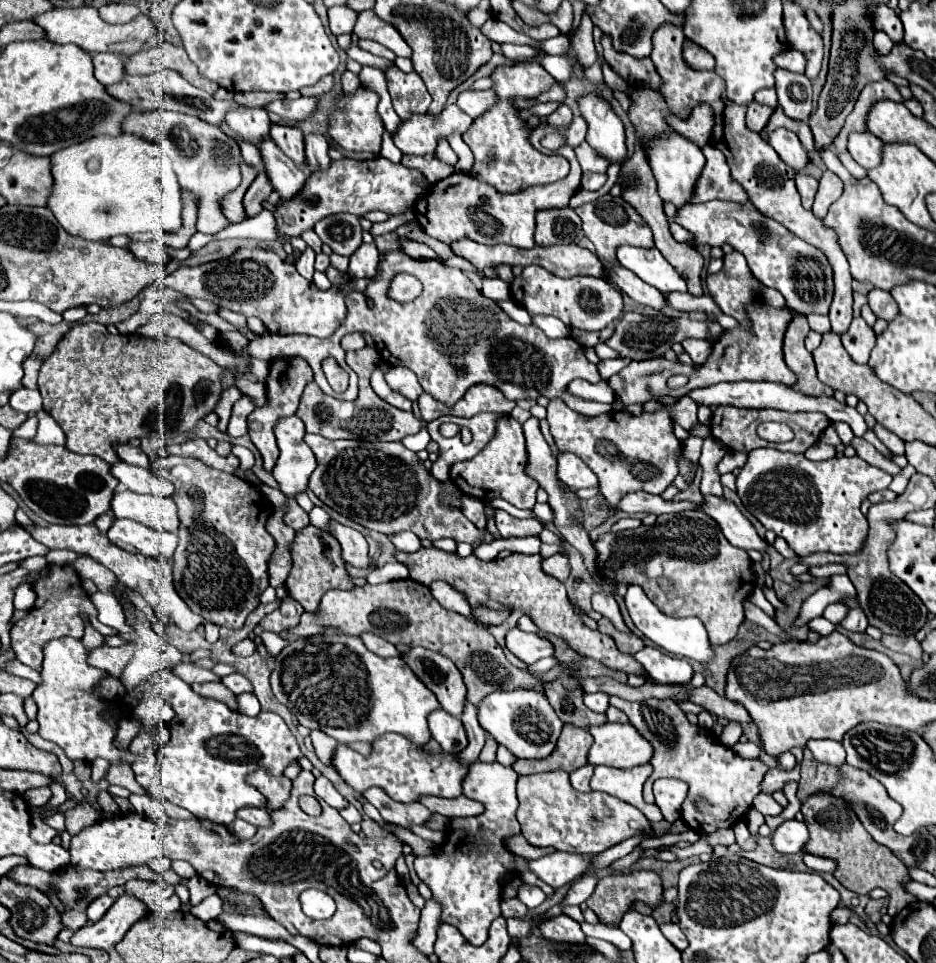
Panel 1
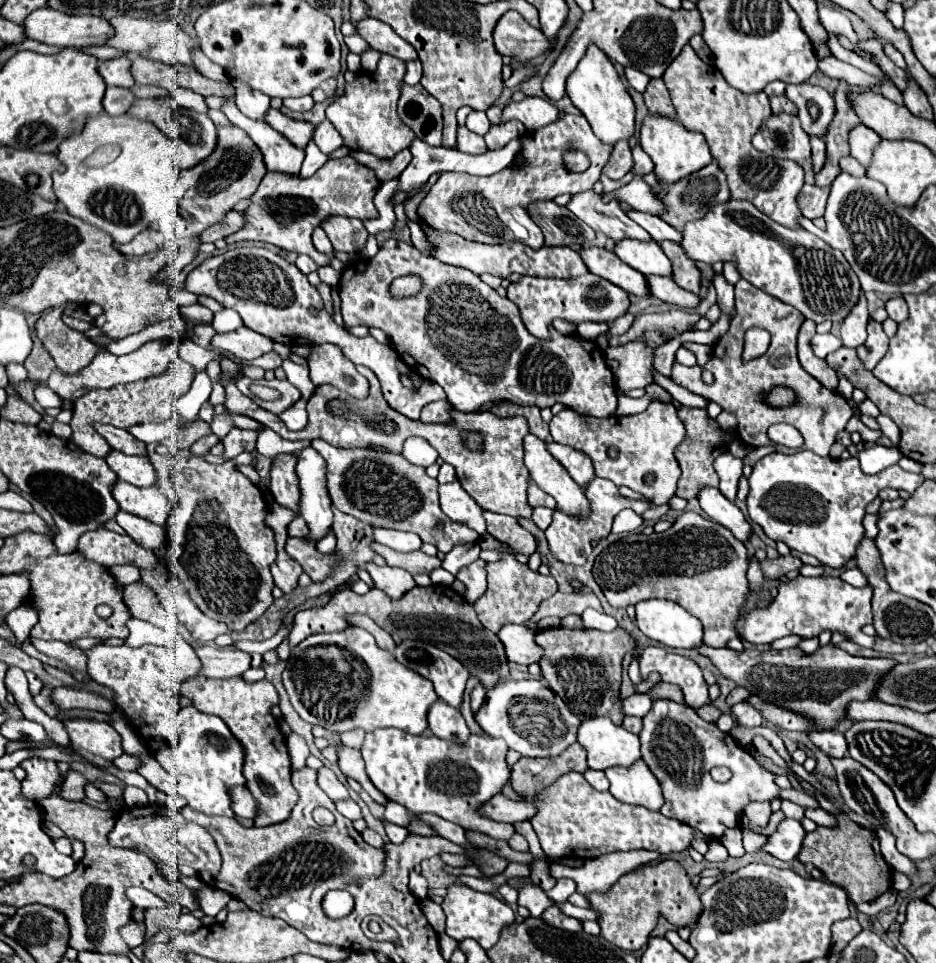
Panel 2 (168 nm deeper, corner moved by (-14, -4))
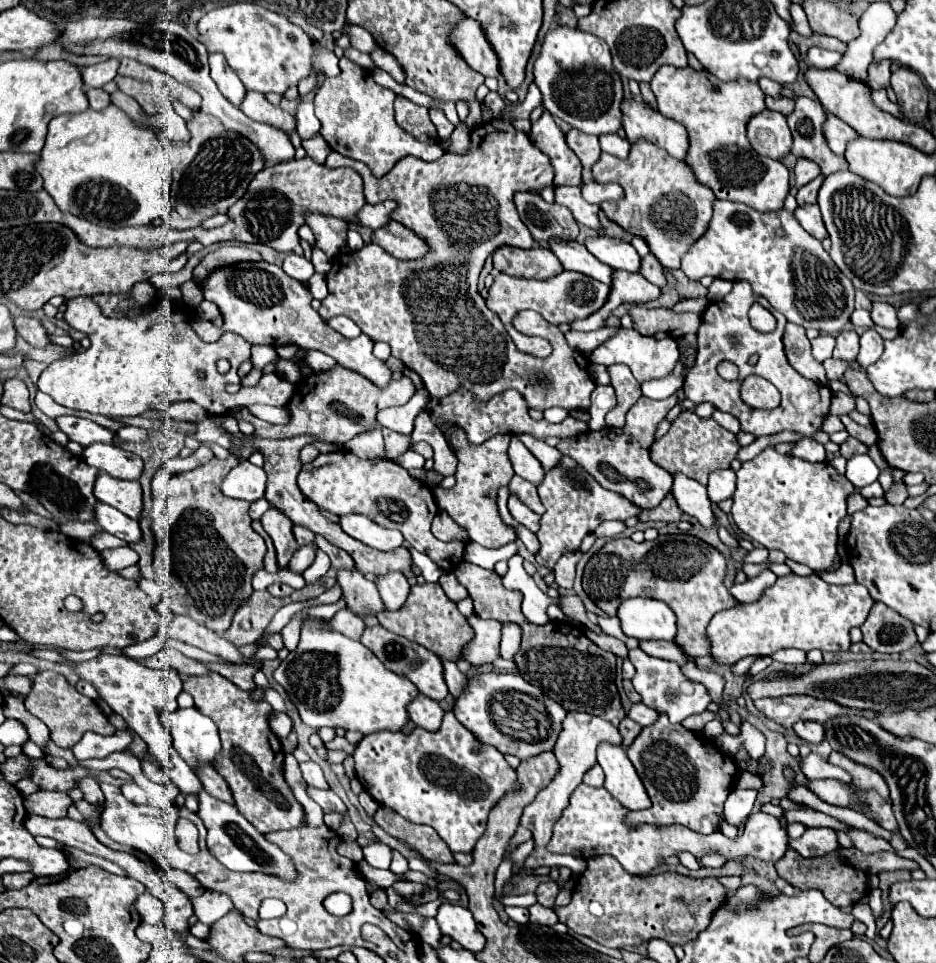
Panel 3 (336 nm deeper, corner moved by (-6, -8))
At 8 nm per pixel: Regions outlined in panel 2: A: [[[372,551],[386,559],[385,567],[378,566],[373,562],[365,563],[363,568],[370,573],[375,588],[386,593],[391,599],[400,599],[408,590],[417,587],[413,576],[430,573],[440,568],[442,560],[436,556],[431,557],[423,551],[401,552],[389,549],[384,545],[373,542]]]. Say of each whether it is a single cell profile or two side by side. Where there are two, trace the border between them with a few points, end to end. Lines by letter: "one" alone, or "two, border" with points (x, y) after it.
A: two, border (386, 565), (405, 568), (412, 576)

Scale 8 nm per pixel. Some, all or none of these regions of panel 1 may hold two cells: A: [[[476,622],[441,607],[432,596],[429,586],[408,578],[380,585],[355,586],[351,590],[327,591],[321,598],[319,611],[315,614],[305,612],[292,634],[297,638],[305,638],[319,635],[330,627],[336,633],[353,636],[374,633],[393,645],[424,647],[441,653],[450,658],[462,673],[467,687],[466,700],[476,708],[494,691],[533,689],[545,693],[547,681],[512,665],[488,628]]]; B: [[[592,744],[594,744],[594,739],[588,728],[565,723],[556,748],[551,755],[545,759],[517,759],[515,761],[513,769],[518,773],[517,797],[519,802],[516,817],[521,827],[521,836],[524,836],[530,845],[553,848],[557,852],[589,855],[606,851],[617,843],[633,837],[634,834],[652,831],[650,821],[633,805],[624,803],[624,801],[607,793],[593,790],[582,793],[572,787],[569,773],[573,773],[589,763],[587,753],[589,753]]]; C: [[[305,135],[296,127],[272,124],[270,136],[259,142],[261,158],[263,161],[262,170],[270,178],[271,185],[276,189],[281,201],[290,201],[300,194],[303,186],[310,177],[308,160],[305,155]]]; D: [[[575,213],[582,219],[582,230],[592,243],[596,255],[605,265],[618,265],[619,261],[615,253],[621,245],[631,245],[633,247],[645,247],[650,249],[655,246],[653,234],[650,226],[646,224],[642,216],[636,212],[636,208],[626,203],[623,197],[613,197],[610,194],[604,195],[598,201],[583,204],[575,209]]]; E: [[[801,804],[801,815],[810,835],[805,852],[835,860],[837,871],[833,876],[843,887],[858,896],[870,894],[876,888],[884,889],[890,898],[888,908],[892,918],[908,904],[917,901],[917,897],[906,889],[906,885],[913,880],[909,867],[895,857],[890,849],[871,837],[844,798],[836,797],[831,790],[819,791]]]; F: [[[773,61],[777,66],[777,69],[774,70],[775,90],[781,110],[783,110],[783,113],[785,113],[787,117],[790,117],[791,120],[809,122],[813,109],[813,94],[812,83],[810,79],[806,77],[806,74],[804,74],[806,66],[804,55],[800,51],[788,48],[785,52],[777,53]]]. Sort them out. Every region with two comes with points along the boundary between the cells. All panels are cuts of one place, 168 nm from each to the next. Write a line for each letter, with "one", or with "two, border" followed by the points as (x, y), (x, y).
A: one
B: two, border (568, 773), (565, 770), (550, 770), (518, 776)
C: two, border (269, 138), (298, 167), (308, 170)
D: one
E: one
F: two, border (777, 68), (783, 67), (791, 71), (803, 72)

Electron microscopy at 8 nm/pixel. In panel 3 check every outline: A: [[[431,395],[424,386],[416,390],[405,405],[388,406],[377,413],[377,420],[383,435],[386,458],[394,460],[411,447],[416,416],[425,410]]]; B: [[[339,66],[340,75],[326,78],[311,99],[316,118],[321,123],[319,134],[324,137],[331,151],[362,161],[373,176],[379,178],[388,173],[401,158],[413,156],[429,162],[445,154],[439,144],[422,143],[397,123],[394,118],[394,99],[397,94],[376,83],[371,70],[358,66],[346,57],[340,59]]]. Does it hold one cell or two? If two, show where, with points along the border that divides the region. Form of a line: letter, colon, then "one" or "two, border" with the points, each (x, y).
A: two, border (380, 427), (382, 425), (398, 432), (410, 434)
B: one

